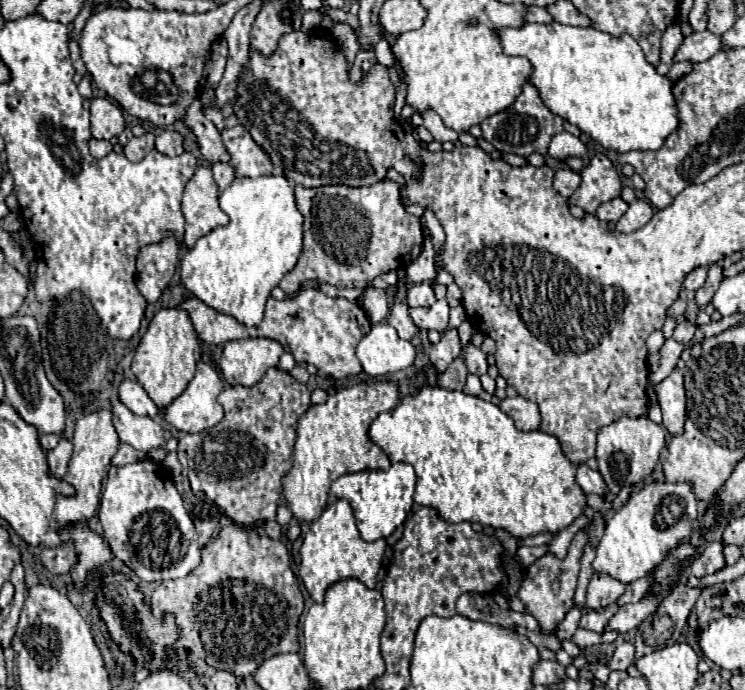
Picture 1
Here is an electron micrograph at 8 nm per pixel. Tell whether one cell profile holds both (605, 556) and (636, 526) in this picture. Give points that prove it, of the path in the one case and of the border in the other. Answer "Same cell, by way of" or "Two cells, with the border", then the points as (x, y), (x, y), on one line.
Same cell, by way of (602, 550), (634, 543)

